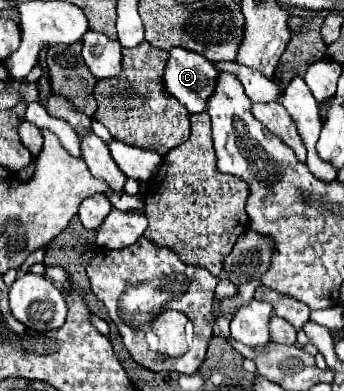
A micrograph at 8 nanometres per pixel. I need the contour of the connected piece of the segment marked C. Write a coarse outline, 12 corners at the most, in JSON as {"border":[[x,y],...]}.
{"border":[[173,47],[163,83],[189,113],[205,111],[217,69]]}

